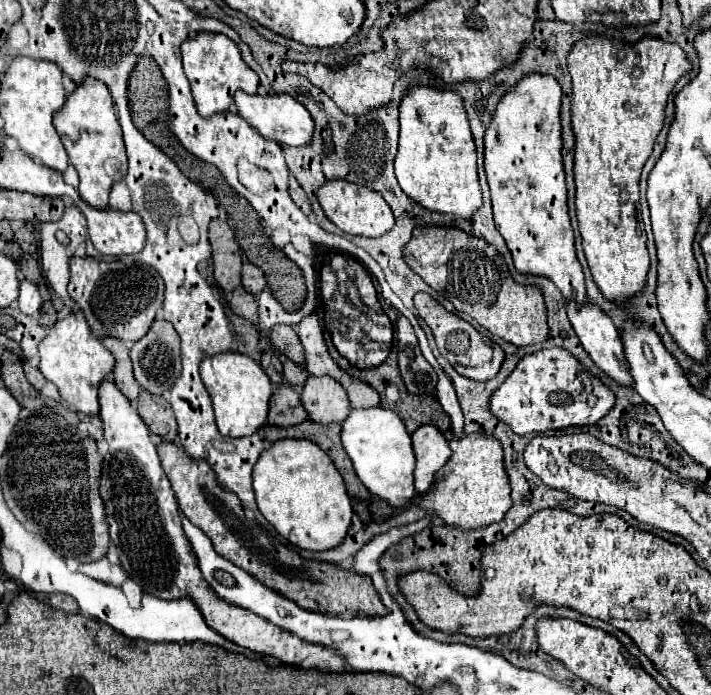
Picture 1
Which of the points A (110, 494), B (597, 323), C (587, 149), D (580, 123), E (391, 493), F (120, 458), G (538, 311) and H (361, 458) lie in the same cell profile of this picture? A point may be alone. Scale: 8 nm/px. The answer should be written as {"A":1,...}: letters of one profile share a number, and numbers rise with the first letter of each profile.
{"A":1,"B":2,"C":3,"D":3,"E":4,"F":1,"G":5,"H":4}

